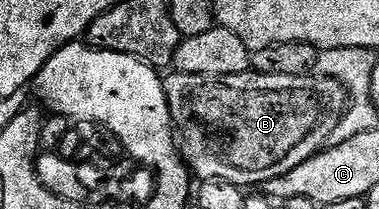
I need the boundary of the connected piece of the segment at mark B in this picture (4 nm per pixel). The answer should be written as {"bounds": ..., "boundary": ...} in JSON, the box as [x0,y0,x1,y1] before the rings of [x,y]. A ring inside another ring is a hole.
{"bounds":[164,71,349,189],"boundary":[[[247,71],[241,75],[231,75],[230,77],[222,77],[215,79],[214,77],[202,77],[201,75],[191,75],[190,73],[172,73],[164,79],[164,92],[166,93],[166,101],[168,108],[172,114],[172,126],[175,134],[178,136],[178,146],[180,148],[180,158],[188,165],[189,172],[197,180],[221,179],[222,181],[230,181],[234,185],[245,189],[252,189],[257,185],[269,183],[274,177],[282,177],[290,169],[294,169],[300,164],[302,158],[309,159],[323,151],[329,146],[334,129],[338,129],[338,125],[344,119],[344,112],[349,108],[349,91],[338,80],[331,79],[329,76],[310,74],[299,75],[298,77],[274,77],[273,75],[262,75],[258,71]],[[304,143],[304,152],[299,151],[299,147]]]}

